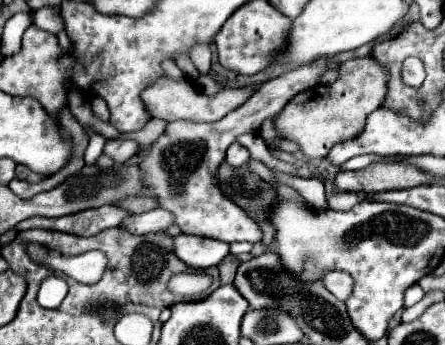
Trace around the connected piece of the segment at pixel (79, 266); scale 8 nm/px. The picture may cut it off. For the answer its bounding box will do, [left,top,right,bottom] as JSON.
[27,245,107,283]

